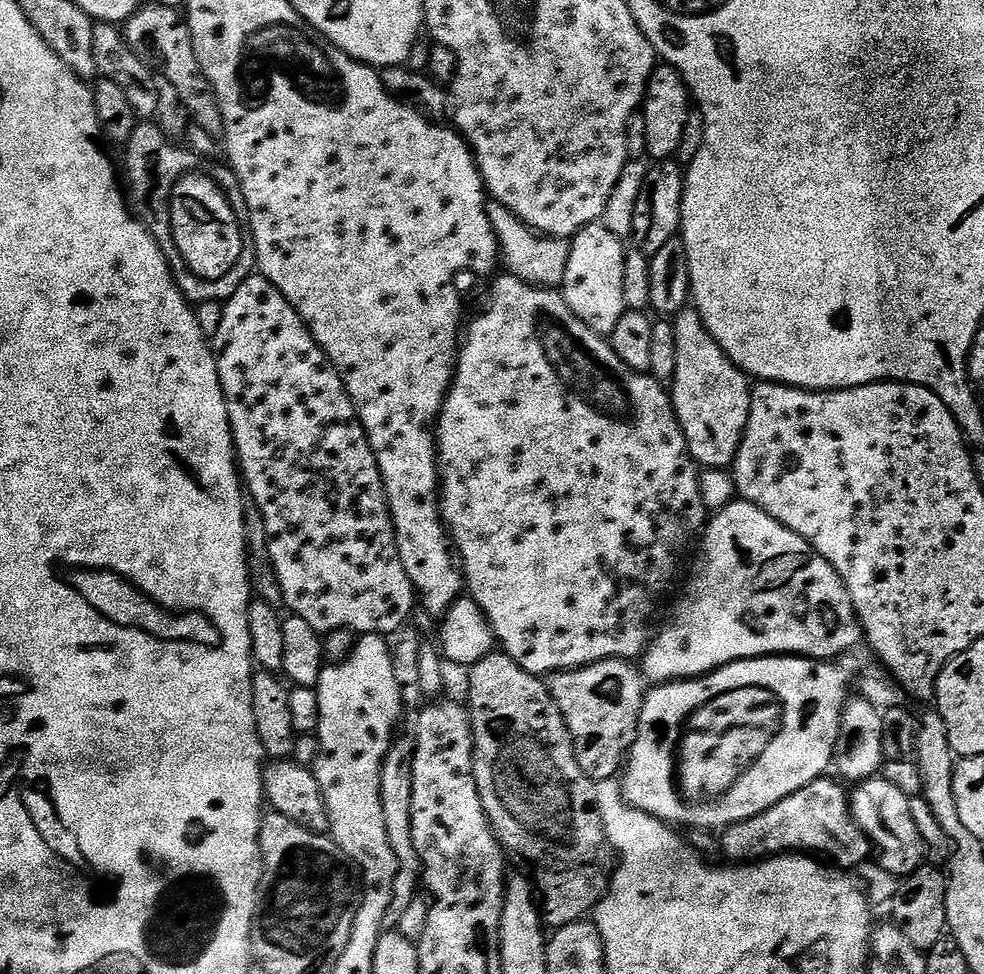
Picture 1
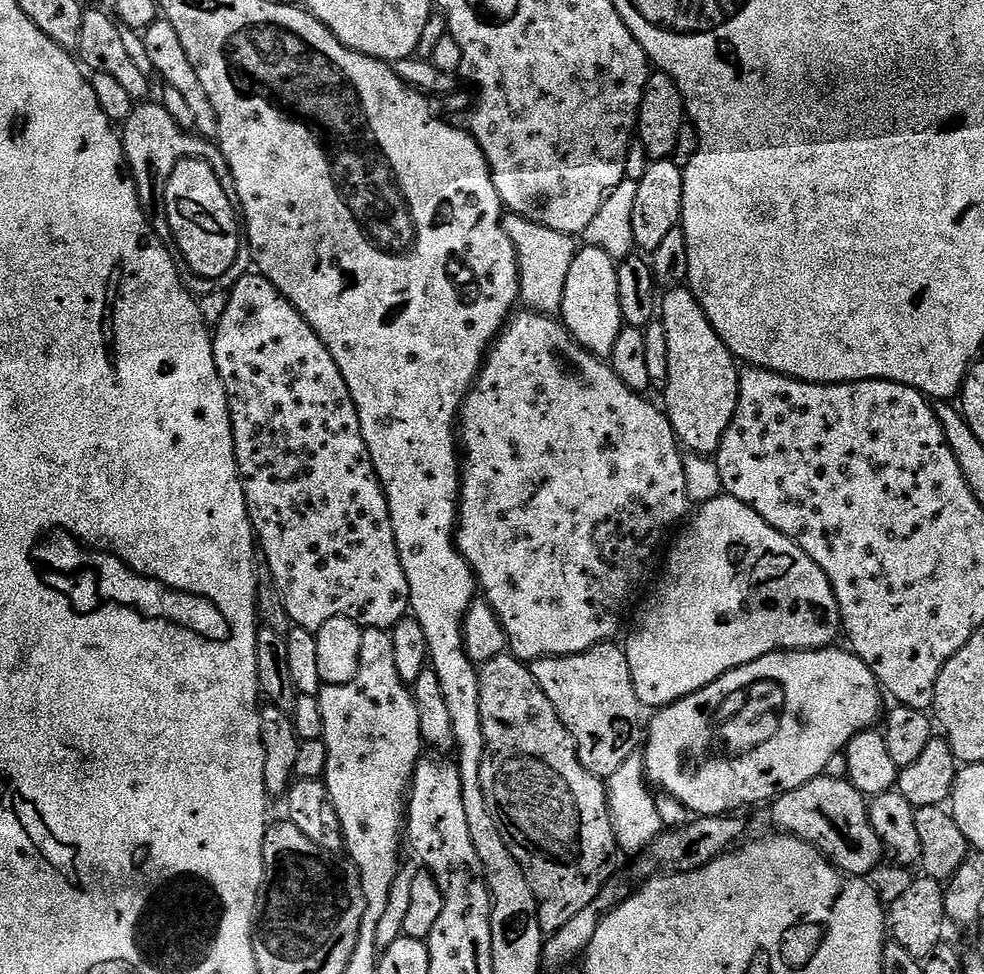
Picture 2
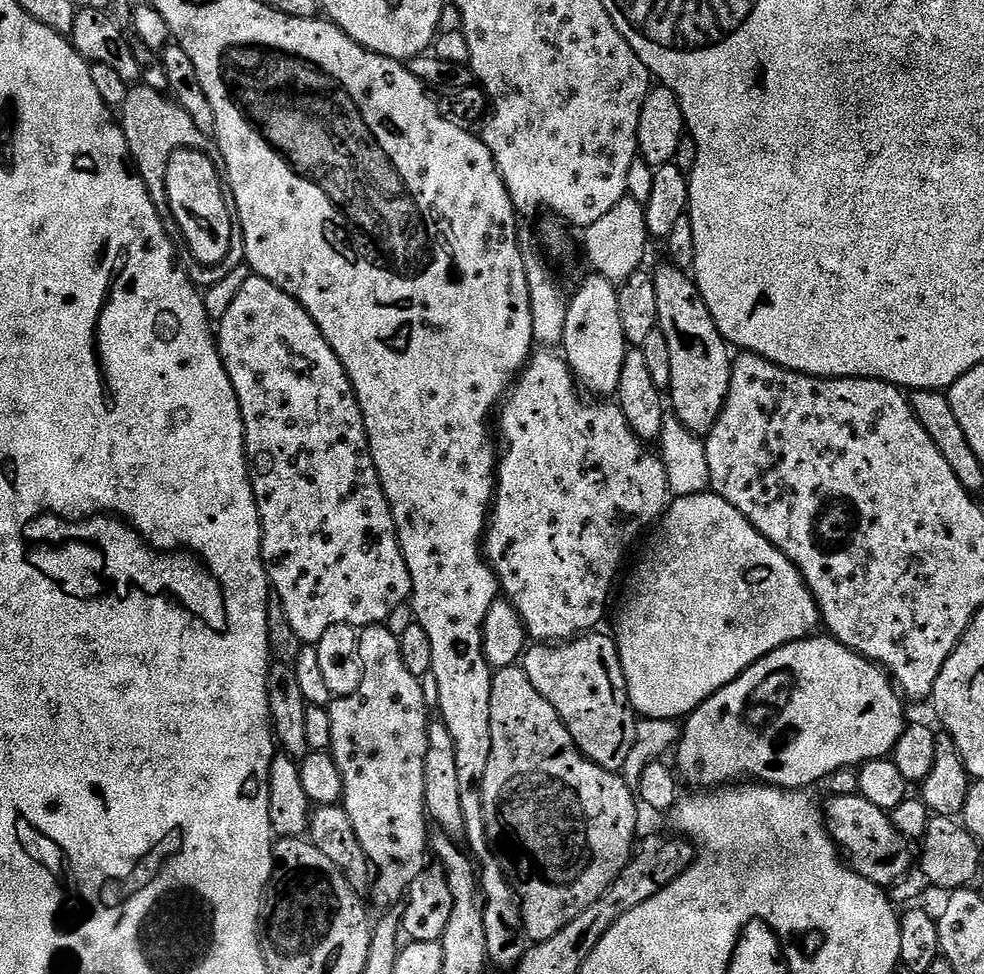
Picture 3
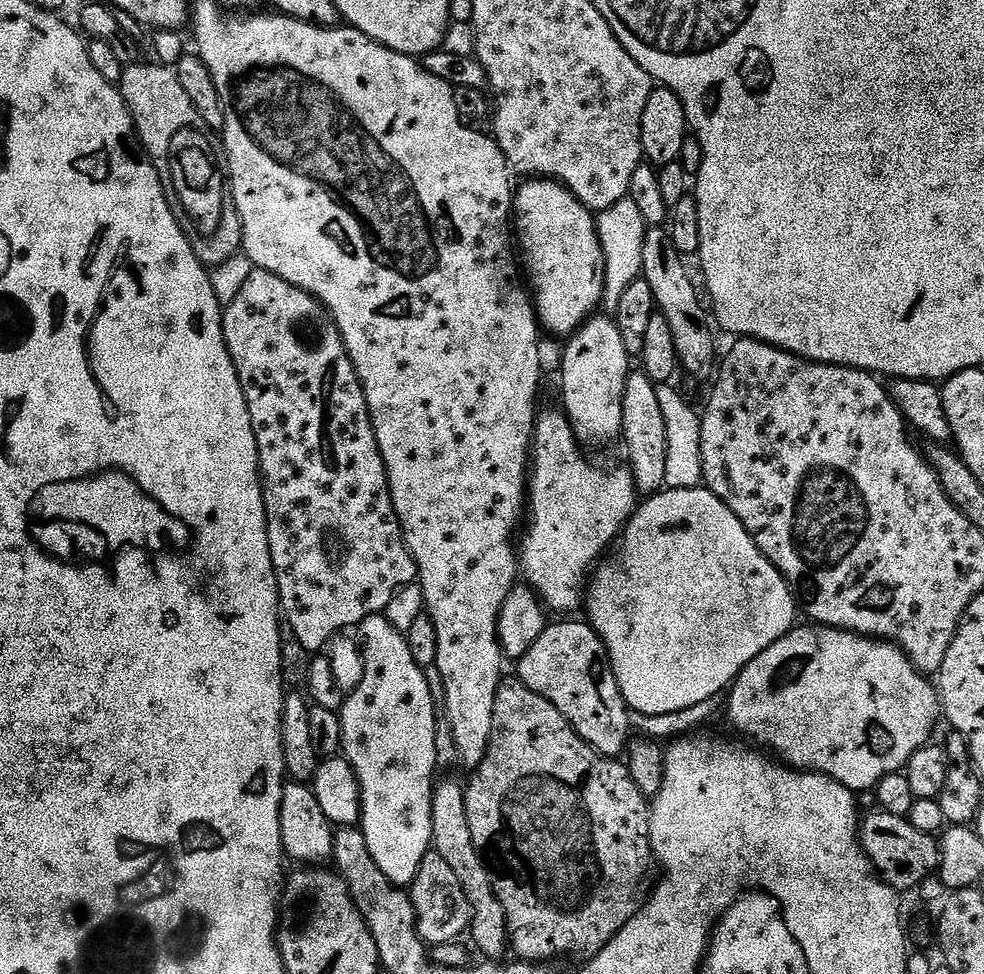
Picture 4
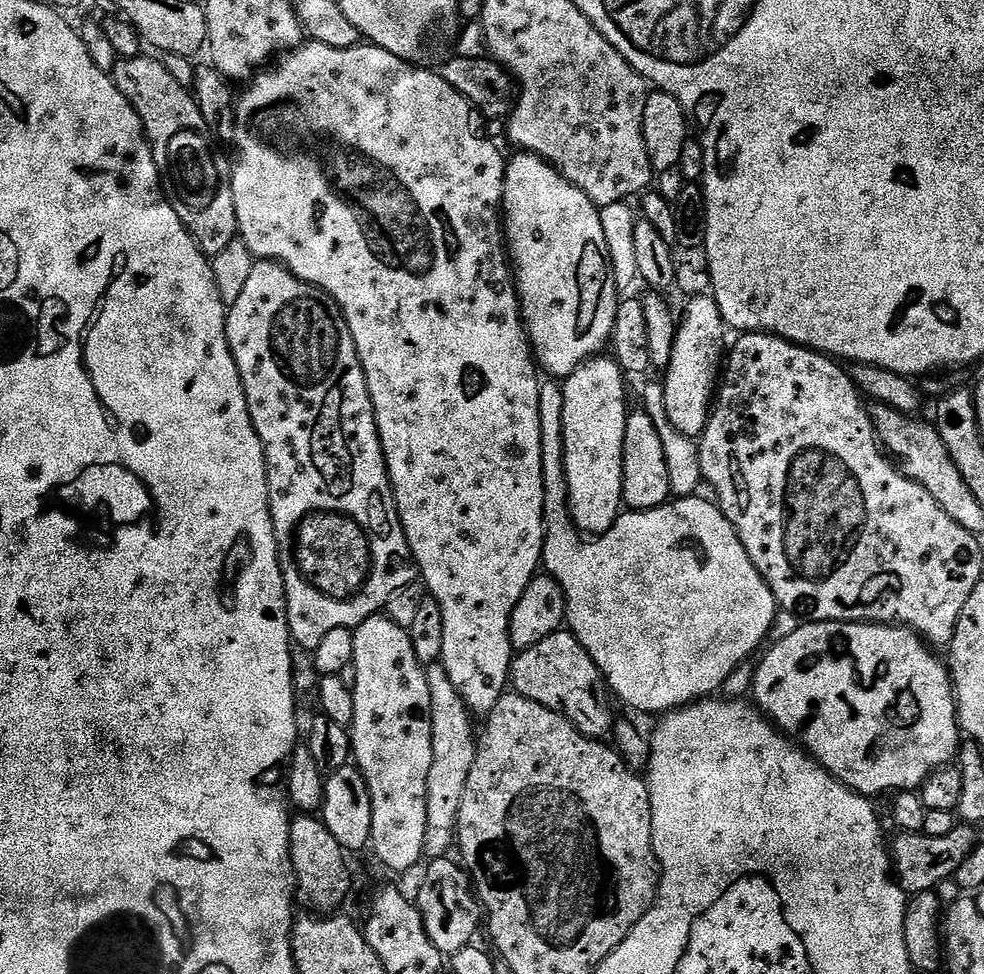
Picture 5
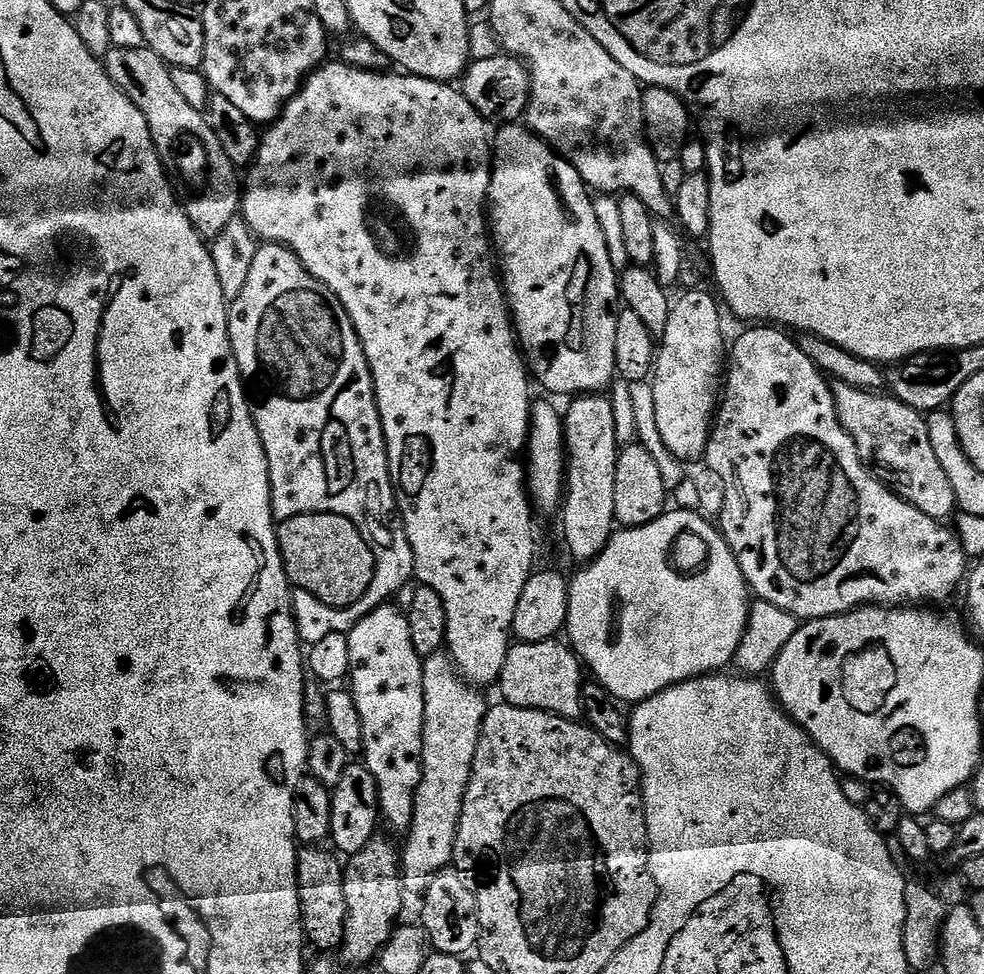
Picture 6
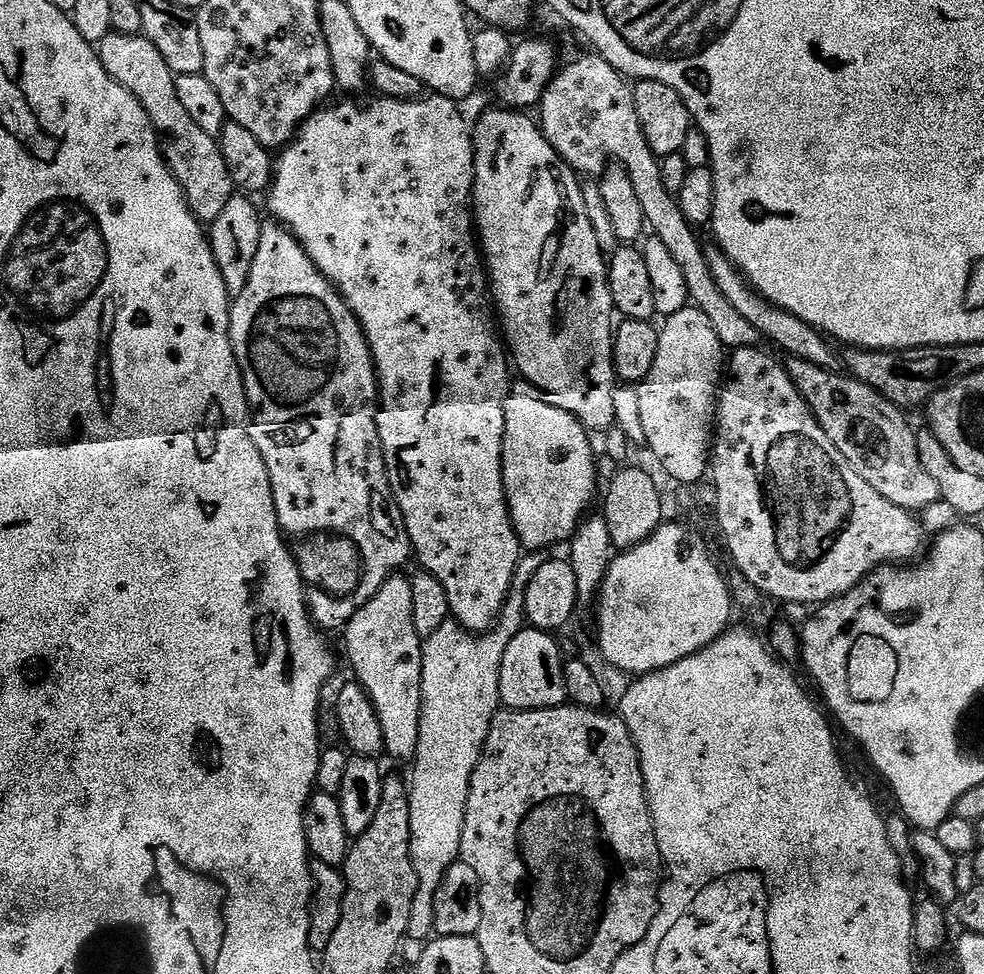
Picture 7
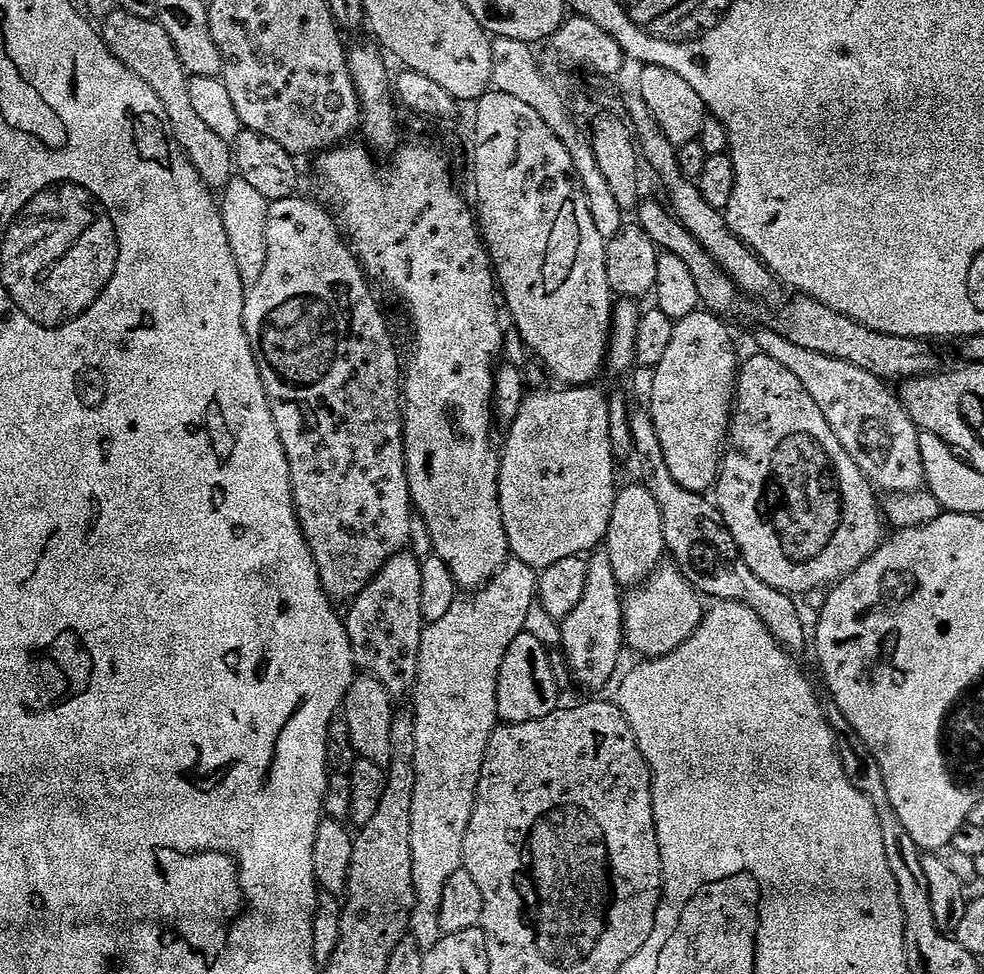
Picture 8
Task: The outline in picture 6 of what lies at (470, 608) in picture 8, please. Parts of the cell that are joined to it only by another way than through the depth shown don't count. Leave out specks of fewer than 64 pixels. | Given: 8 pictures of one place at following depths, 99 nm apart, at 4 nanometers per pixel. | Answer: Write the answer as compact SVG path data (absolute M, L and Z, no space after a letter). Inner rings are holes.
M435 654L423 661L424 673L424 741L422 742L422 774L416 788L416 801L404 846L402 844L402 875L405 893L409 897L421 895L428 883L428 877L437 869L445 867L453 859L456 851L456 831L462 814L462 802L466 786L470 782L474 754L478 750L480 731L484 725L486 703L480 697L481 689L473 686L460 675L451 659L444 654Z

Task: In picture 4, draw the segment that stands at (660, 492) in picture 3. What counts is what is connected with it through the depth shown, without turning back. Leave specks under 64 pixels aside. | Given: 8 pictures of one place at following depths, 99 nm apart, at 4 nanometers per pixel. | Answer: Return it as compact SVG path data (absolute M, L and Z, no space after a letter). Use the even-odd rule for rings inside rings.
M563 411L539 413L532 438L530 475L526 493L526 527L524 541L518 544L518 568L527 587L540 597L549 613L576 614L585 607L590 577L598 561L617 543L633 512L638 507L638 489L631 467L599 468L582 453L582 445L572 433L572 423Z

